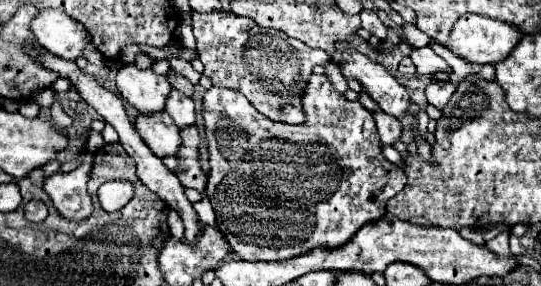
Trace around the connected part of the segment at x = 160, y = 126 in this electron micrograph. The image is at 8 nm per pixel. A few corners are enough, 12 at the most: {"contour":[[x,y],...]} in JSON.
{"contour":[[167,111],[137,115],[135,127],[157,155],[175,155],[181,137]]}

